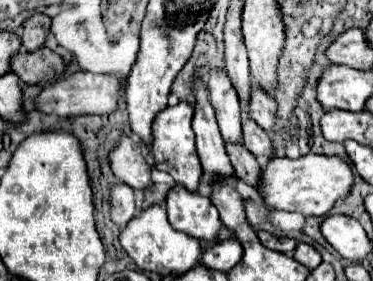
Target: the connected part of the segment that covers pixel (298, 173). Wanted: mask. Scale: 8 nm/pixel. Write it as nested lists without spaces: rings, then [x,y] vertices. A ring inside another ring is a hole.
[[[307,154],[297,160],[291,158],[271,158],[263,168],[263,178],[259,184],[259,194],[265,202],[277,210],[301,212],[305,216],[327,216],[335,202],[347,198],[353,188],[353,168],[339,156]]]

